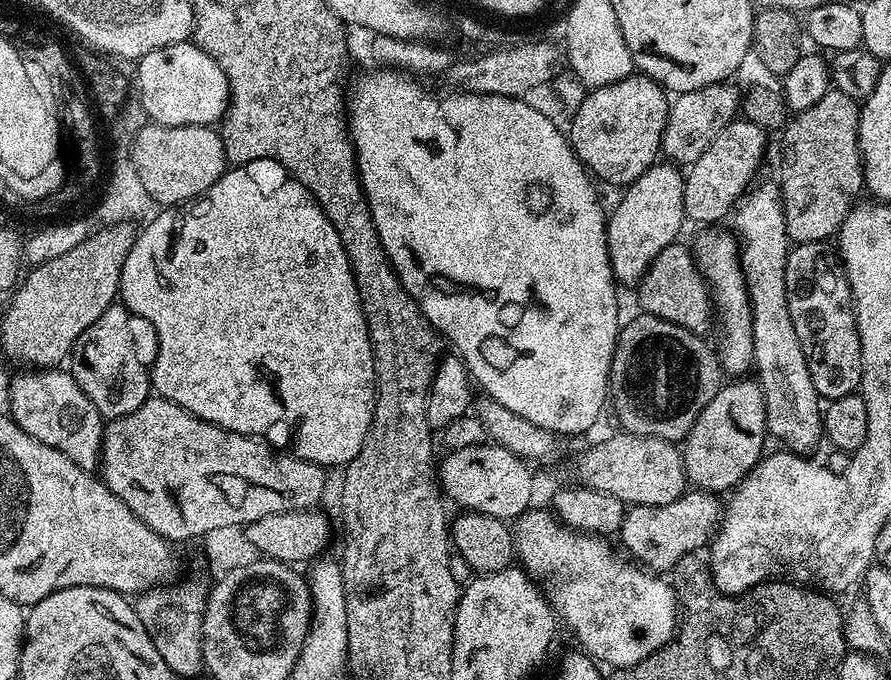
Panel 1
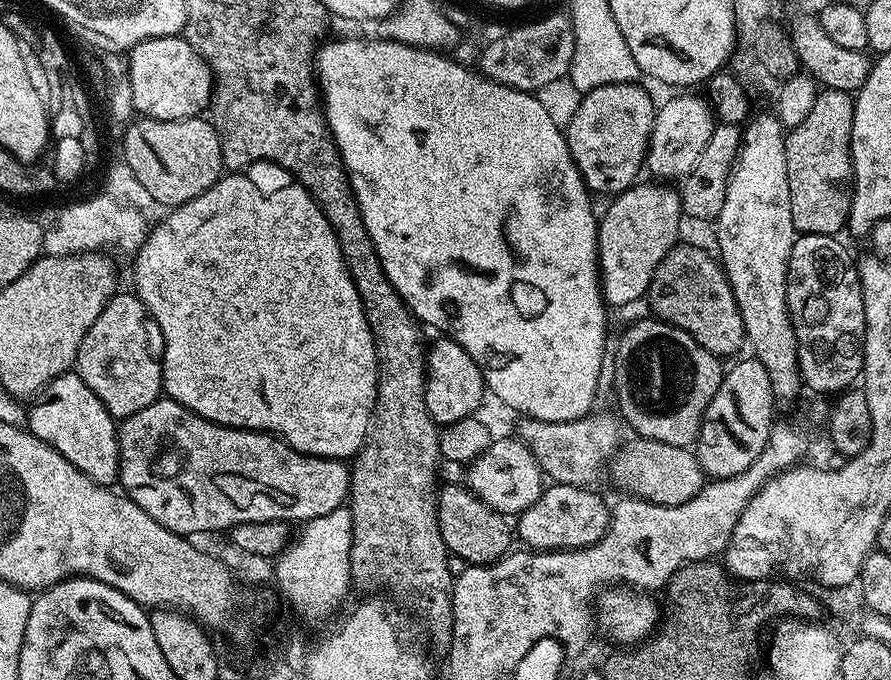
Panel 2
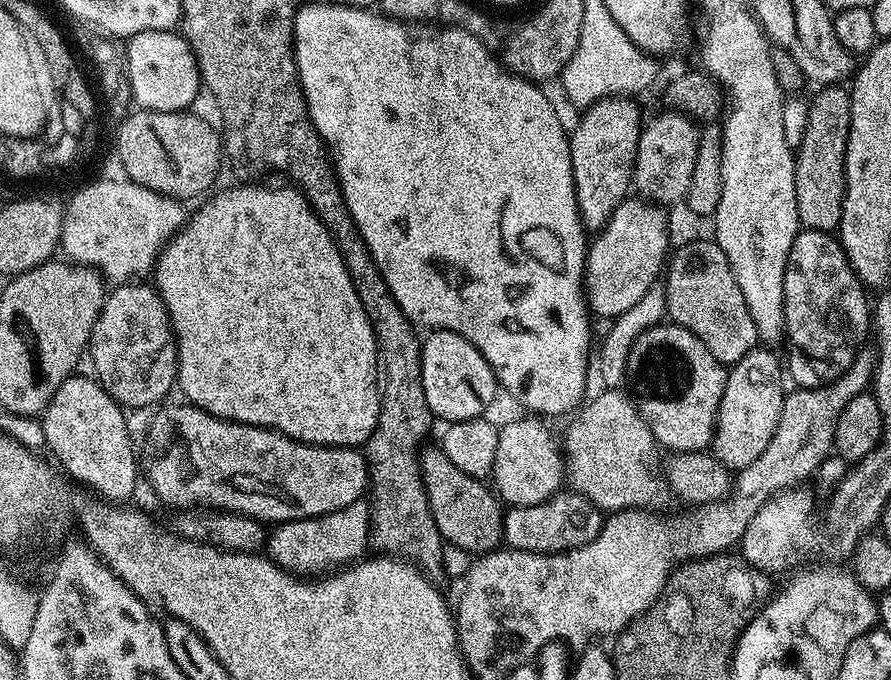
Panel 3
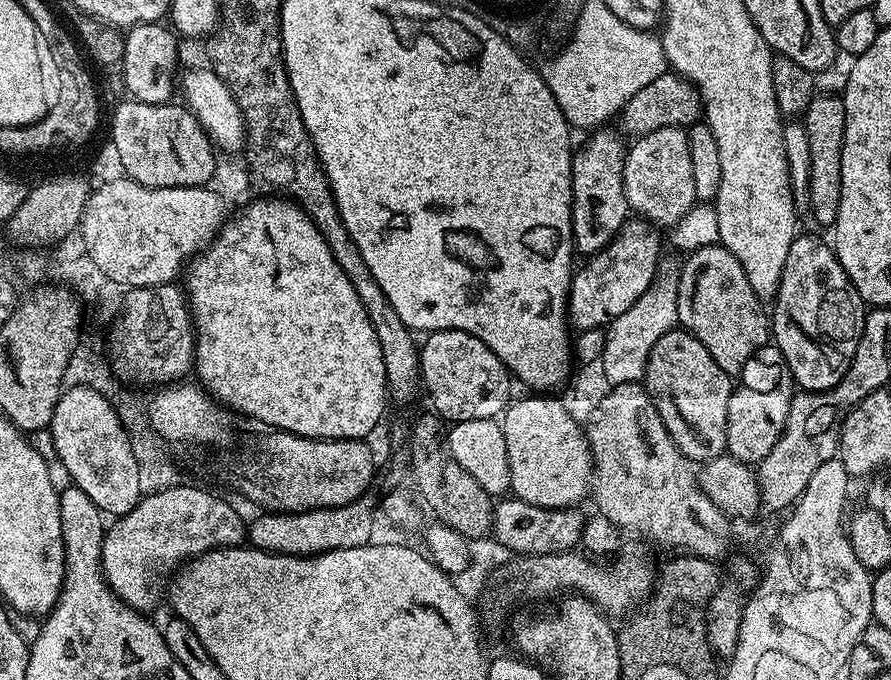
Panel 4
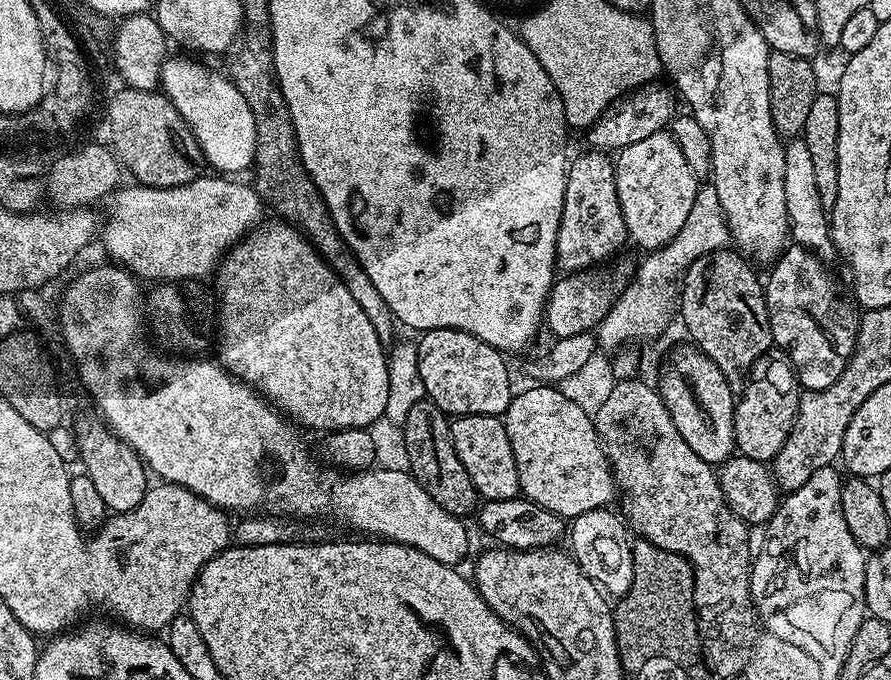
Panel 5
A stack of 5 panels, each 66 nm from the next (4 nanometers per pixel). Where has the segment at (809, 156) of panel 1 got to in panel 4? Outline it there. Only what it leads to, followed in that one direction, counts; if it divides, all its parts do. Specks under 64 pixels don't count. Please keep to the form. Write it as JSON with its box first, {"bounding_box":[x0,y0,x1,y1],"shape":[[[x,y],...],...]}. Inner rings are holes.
{"bounding_box":[802,94,846,225],"shape":[[[818,94],[805,110],[802,123],[810,142],[810,178],[807,207],[812,208],[812,216],[820,224],[835,225],[838,218],[838,202],[842,198],[842,142],[846,134],[846,106],[839,95]]]}

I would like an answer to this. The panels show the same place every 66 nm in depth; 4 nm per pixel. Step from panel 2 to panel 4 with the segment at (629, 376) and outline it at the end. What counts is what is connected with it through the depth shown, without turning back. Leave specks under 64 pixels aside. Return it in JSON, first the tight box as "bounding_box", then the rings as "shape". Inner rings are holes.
{"bounding_box":[642,330,734,462],"shape":[[[683,330],[662,334],[645,362],[642,387],[660,412],[674,446],[689,462],[707,462],[725,455],[726,410],[734,380],[710,358],[710,350],[698,338]]]}

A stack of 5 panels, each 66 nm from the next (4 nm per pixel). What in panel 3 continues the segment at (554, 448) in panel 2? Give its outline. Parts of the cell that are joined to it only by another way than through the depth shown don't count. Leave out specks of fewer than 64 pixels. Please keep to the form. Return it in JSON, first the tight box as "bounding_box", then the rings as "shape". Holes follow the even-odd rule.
{"bounding_box":[562,390,670,514],"shape":[[[620,390],[601,392],[601,396],[592,401],[589,399],[571,417],[573,420],[564,436],[562,432],[562,455],[571,491],[585,496],[608,514],[620,512],[623,508],[663,509],[660,507],[670,492],[665,481],[656,477],[658,445],[650,426],[636,409],[636,401],[631,395],[623,396]]]}

